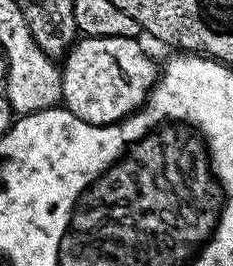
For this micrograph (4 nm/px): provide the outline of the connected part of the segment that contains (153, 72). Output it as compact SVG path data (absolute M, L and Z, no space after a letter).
M87 36L78 39L65 53L61 70L61 99L64 107L88 124L118 124L126 116L145 107L149 93L159 79L159 64L156 64L141 49L142 41L131 38L95 38Z

